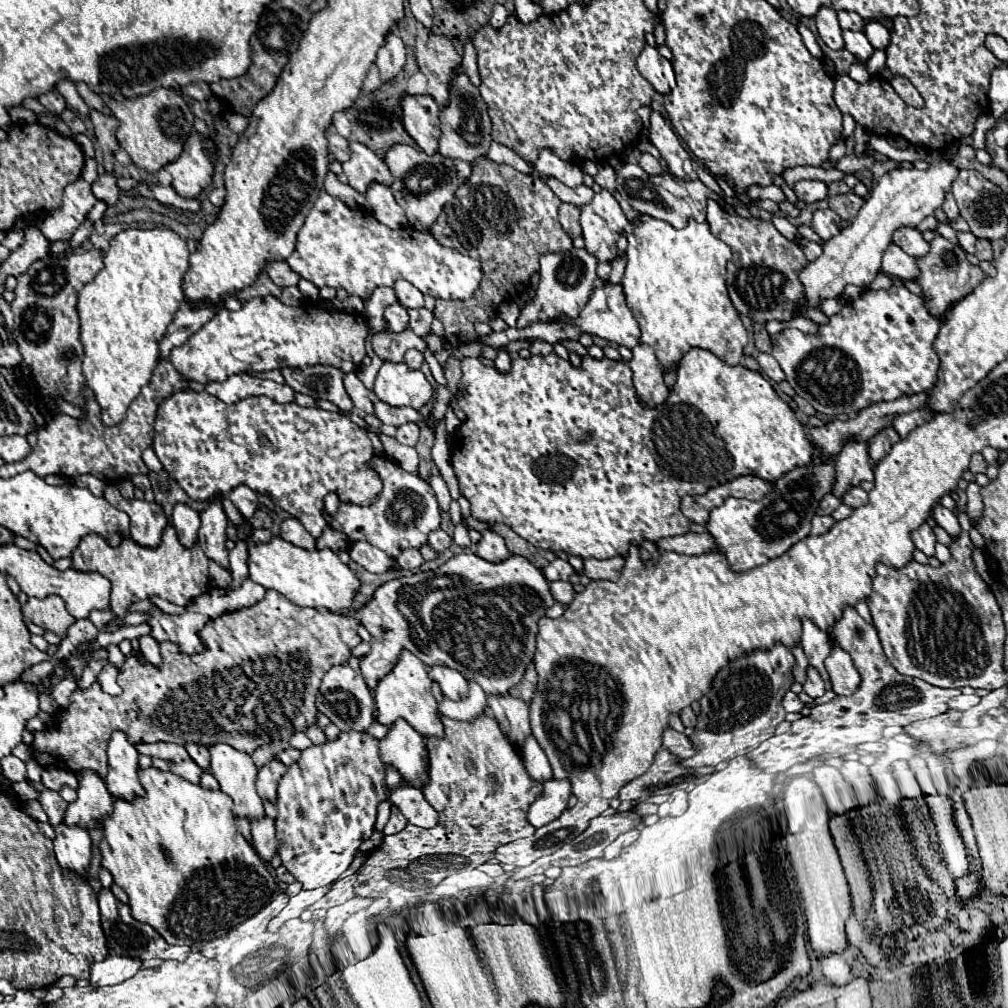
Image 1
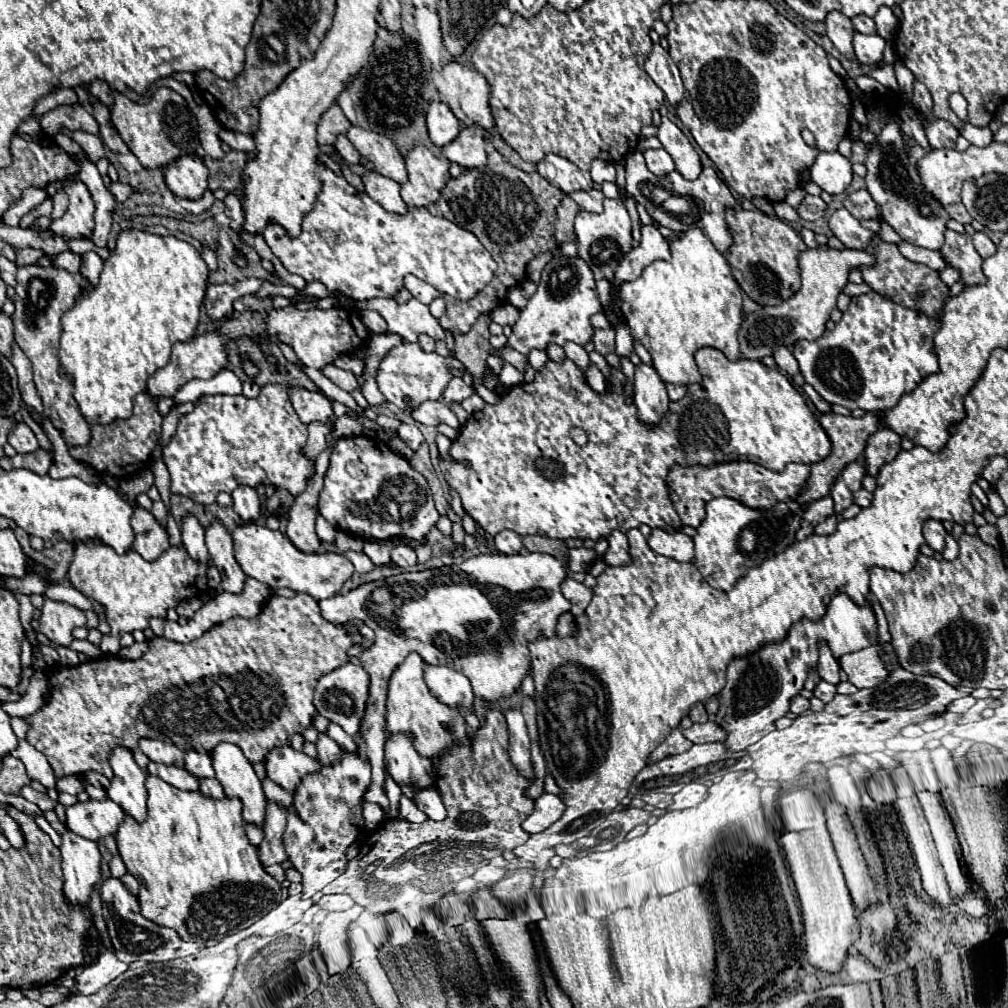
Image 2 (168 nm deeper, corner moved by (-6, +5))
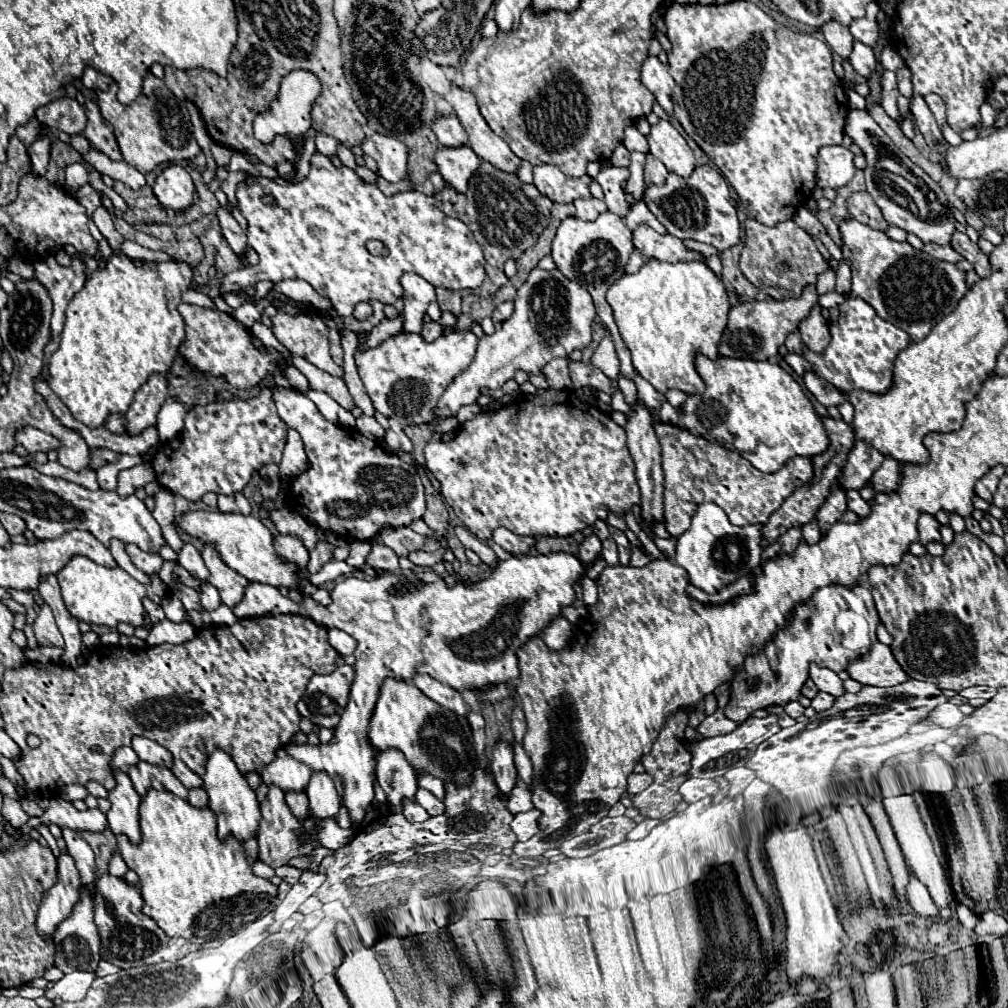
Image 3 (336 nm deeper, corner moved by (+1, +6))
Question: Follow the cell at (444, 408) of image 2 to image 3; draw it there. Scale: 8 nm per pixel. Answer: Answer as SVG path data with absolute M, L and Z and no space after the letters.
M532 269L526 283L518 289L514 303L516 309L512 317L502 323L502 331L478 341L478 353L468 371L458 375L438 399L438 405L434 407L436 419L446 419L456 415L462 405L472 405L480 395L478 389L482 387L502 387L518 369L542 375L540 369L554 357L568 357L574 349L590 345L590 327L596 317L592 297L578 281L570 281L558 269Z

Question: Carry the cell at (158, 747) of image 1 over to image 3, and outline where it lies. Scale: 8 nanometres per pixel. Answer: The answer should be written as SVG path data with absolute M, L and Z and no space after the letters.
M132 737L132 749L142 761L160 765L160 767L172 767L172 753L158 745L156 741L150 741L146 737Z

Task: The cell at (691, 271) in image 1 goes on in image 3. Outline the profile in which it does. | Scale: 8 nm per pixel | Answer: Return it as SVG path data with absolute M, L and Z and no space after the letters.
M644 263L638 273L620 277L606 293L618 331L632 353L634 369L660 393L680 389L702 393L706 385L694 369L696 353L720 357L720 339L730 313L730 297L722 279L704 263Z

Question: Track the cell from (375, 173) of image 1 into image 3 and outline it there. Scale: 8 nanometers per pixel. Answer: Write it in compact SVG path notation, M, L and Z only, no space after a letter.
M374 133L360 143L362 151L378 163L378 175L390 183L398 183L408 175L406 171L406 145L394 137Z

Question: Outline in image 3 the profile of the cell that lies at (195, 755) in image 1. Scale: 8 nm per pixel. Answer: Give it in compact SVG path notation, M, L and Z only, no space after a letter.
M176 759L176 761L174 761L172 773L174 773L174 775L184 783L184 787L188 787L188 789L192 789L192 787L202 787L202 785L204 785L202 777L200 777L200 775L196 775L192 769L188 769L180 759Z

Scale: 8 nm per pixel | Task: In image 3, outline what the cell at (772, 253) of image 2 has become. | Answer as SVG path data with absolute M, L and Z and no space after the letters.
M746 219L744 229L746 241L740 255L740 271L756 289L772 299L798 297L806 285L816 283L816 277L828 269L828 263L816 249L812 237L792 219L780 221L774 227L766 227L756 219Z

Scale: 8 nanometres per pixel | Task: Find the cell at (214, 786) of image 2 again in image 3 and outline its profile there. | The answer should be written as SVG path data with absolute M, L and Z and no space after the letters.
M204 787L190 789L188 803L194 805L194 807L208 807L208 793L206 793L206 789L204 789Z

